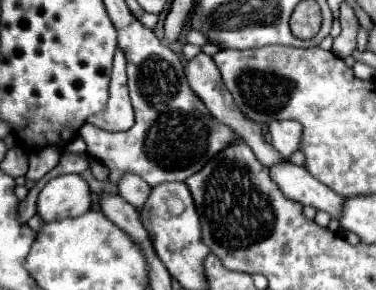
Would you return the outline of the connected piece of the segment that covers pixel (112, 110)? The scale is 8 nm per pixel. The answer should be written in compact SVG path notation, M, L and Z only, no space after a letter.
M121 50L115 52L113 58L113 72L111 72L111 84L109 84L109 100L105 104L105 110L91 114L87 118L97 128L109 130L109 132L123 132L129 130L135 122L131 100L127 94L127 76L125 76L125 56Z

